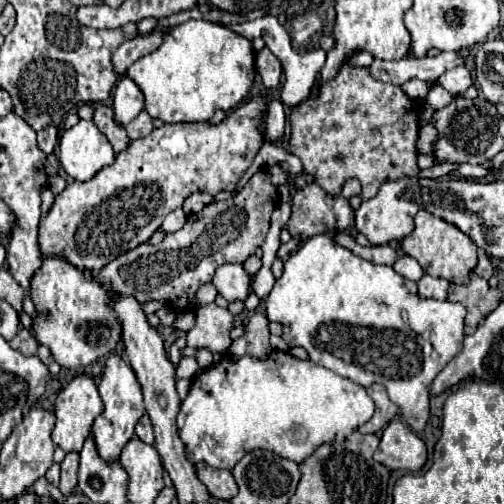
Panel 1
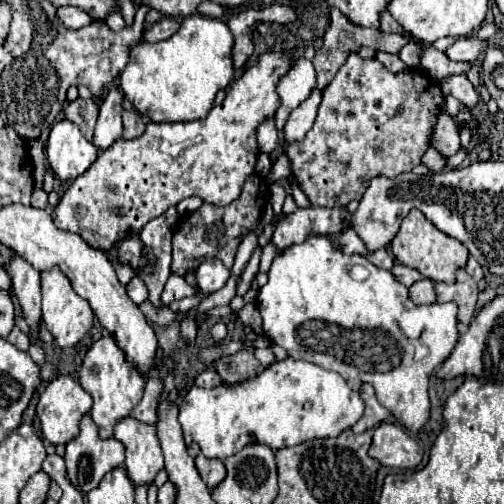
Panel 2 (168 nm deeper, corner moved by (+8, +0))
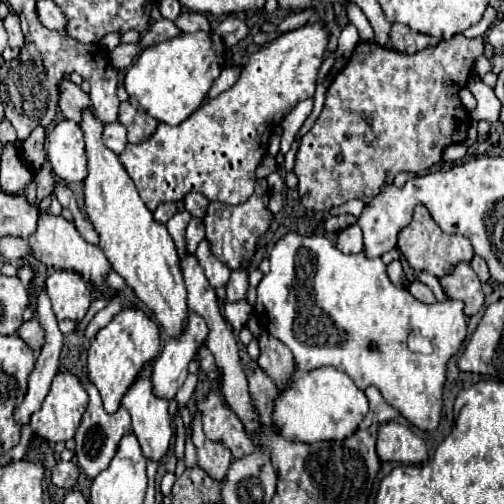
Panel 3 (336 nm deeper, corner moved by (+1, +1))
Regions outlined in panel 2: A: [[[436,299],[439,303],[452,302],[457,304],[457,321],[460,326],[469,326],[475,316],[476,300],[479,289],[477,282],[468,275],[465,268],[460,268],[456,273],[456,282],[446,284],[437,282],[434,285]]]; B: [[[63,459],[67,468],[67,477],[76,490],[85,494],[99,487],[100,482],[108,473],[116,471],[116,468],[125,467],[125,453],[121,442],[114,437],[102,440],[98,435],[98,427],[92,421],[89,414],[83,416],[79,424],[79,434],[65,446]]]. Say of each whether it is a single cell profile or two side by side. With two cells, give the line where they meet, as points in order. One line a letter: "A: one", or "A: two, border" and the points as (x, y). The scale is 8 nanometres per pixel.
A: one
B: one

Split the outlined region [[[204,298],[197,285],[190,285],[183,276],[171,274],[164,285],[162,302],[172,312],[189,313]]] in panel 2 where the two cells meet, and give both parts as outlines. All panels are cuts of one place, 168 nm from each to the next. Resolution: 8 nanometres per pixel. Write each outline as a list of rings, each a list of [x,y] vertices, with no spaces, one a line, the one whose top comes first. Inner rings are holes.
[[[171,274],[164,285],[161,295],[162,302],[168,307],[171,302],[181,300],[182,298],[195,296],[201,293],[197,285],[190,285],[183,276]]]
[[[203,293],[196,294],[195,296],[190,296],[182,298],[181,300],[175,300],[168,305],[167,308],[170,308],[172,312],[177,313],[189,313],[190,310],[193,310],[195,306],[198,306],[199,302],[204,298]]]

